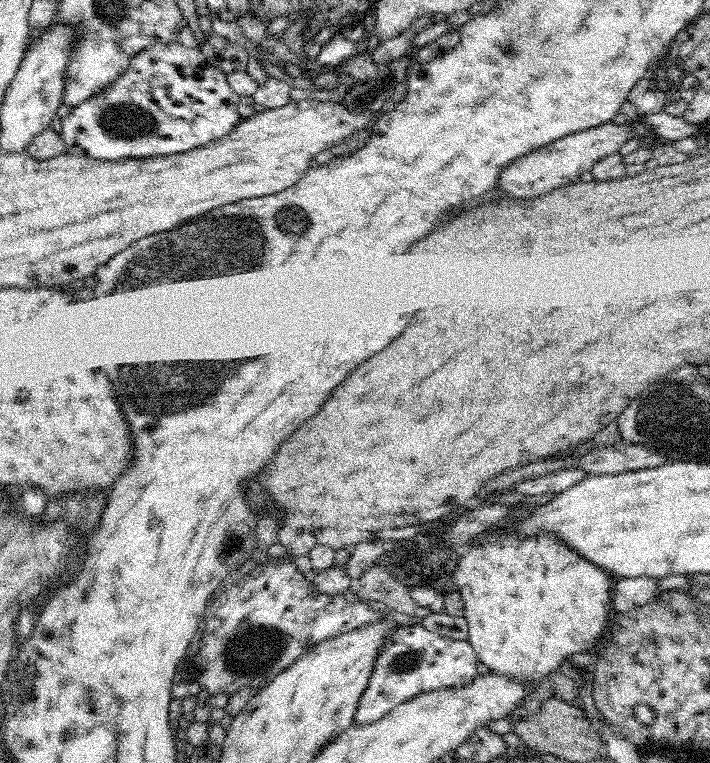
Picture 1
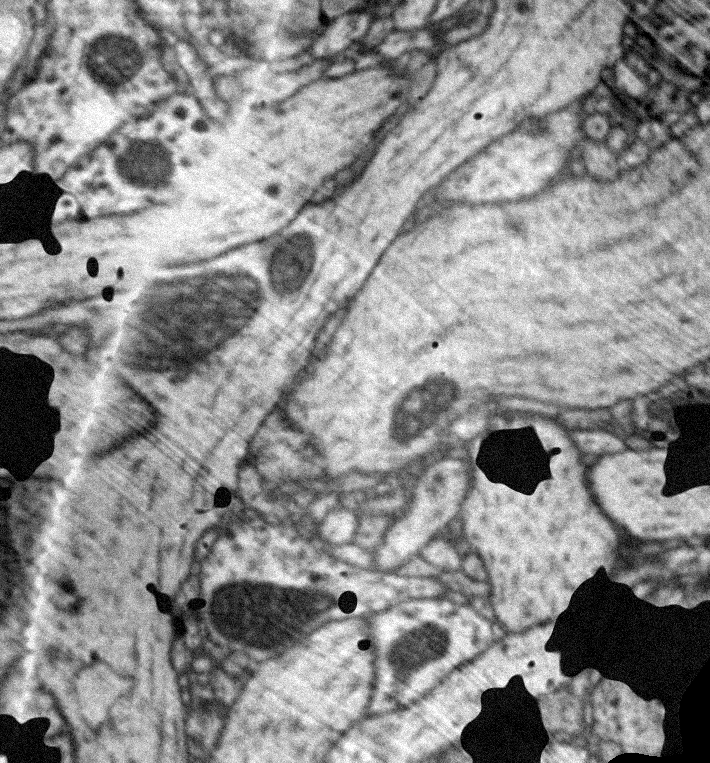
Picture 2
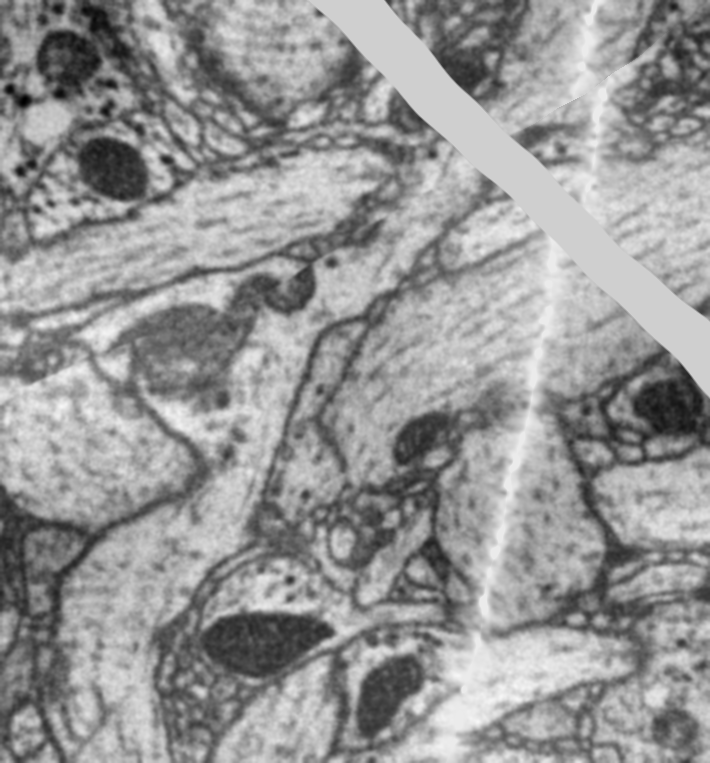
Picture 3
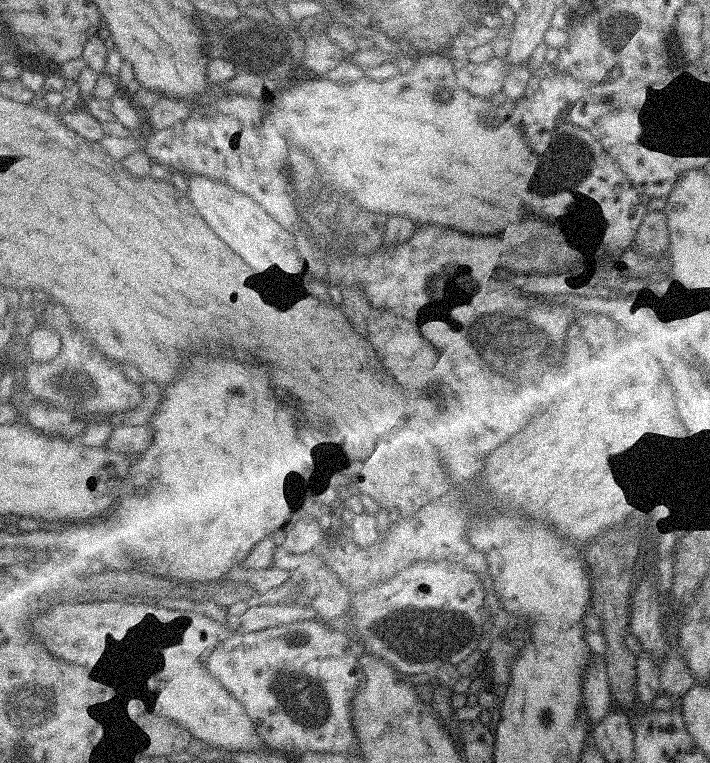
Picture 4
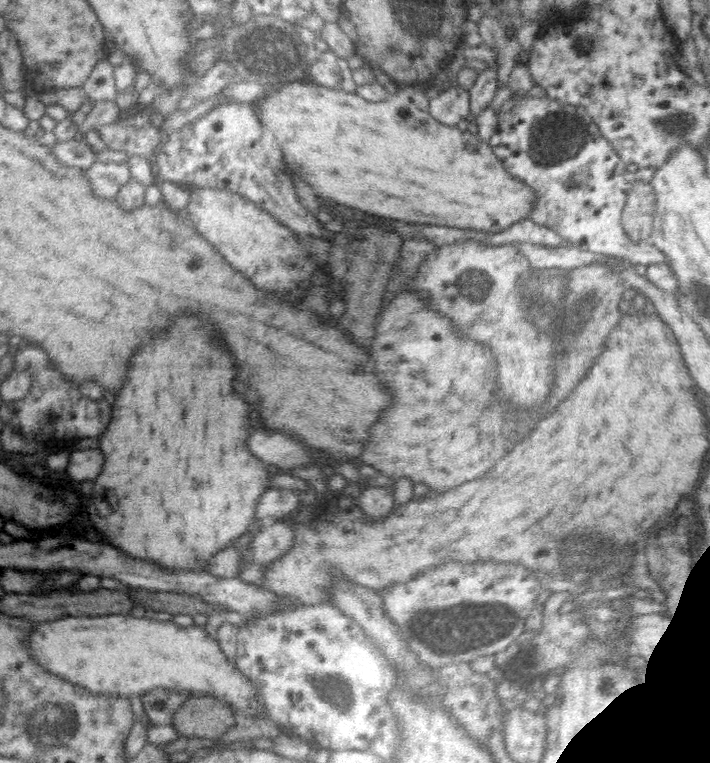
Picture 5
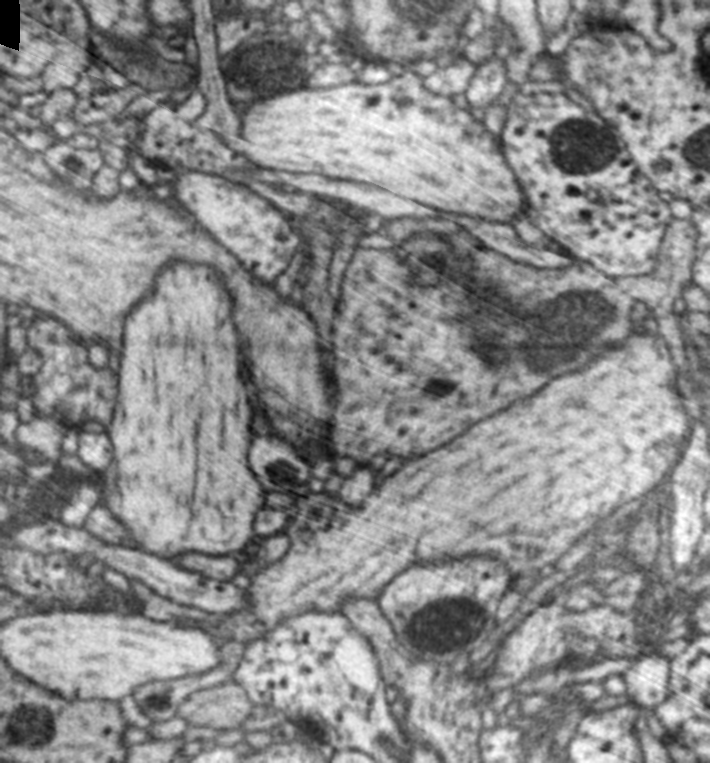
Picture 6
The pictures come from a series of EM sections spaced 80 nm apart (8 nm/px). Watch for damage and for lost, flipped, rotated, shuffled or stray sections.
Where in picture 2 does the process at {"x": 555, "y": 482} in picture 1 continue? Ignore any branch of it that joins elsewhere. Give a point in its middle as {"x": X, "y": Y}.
{"x": 600, "y": 442}

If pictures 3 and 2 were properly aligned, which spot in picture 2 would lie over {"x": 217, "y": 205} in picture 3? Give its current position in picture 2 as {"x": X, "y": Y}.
{"x": 248, "y": 166}

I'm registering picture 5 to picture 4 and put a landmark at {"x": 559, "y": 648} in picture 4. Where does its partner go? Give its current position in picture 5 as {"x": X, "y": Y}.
{"x": 618, "y": 620}

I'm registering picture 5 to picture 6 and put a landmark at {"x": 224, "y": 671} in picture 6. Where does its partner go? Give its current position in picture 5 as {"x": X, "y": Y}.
{"x": 219, "y": 678}

